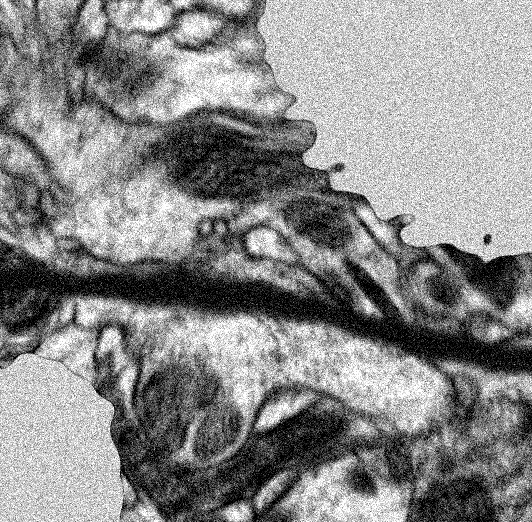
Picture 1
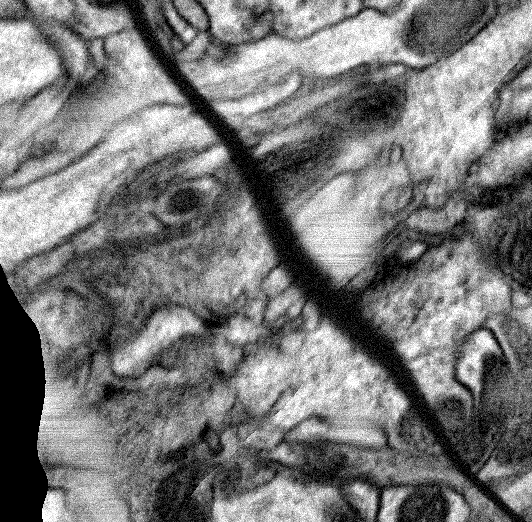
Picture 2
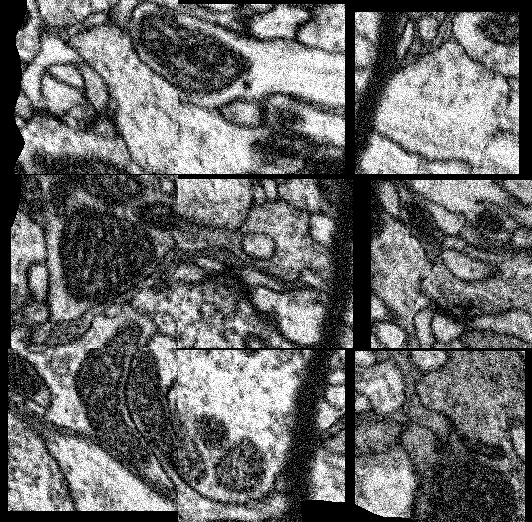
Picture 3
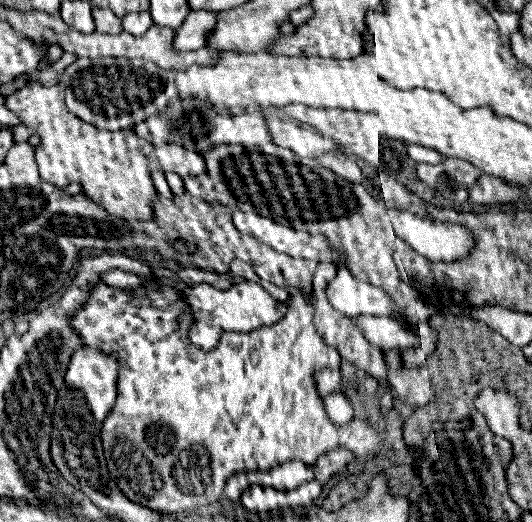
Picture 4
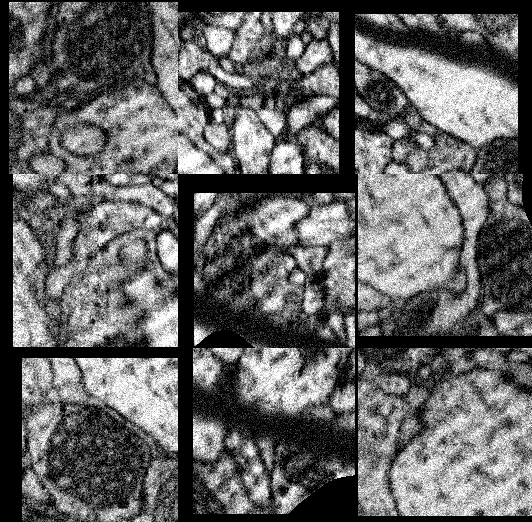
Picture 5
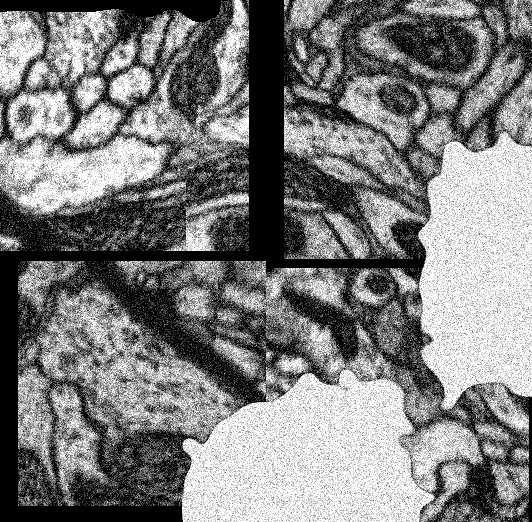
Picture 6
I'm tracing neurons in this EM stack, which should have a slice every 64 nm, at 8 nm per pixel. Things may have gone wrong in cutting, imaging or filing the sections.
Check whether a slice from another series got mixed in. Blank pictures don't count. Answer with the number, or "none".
5

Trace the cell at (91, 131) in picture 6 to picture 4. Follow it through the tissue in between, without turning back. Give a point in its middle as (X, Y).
(194, 33)

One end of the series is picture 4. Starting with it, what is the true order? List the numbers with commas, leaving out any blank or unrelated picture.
4, 3, 2, 1, 6

